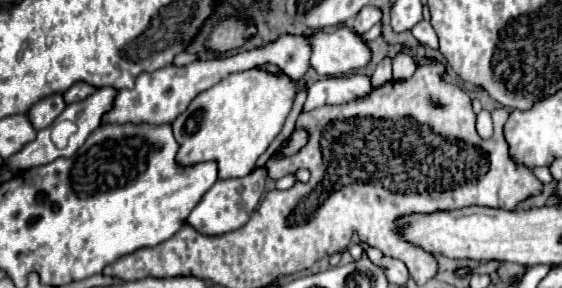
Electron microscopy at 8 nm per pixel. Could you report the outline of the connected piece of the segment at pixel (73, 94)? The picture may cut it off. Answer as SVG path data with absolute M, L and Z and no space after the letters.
M76 83L76 85L72 85L62 97L64 97L66 105L70 105L70 103L76 103L76 101L86 99L86 97L92 95L94 91L96 91L96 89L94 89L92 85L88 85L88 83Z

